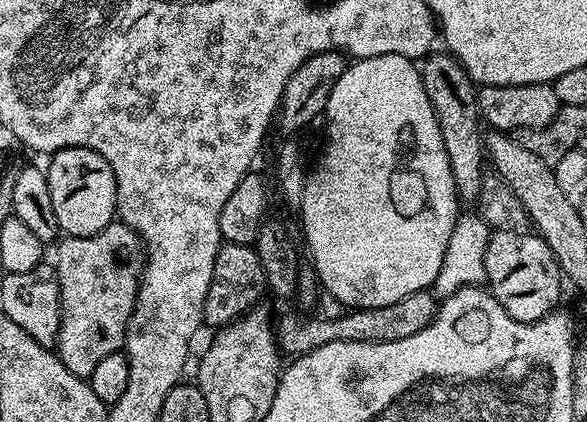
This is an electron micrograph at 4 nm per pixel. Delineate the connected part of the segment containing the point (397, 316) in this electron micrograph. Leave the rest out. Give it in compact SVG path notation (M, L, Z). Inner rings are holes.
M431 289L413 291L413 295L405 295L397 299L397 303L389 303L389 307L373 307L372 309L352 308L344 317L311 317L302 321L299 317L283 317L277 321L277 340L284 354L291 353L292 358L302 357L317 347L325 347L325 343L348 341L349 343L397 343L397 339L409 339L409 335L417 335L425 327L431 325L435 317L437 298Z

